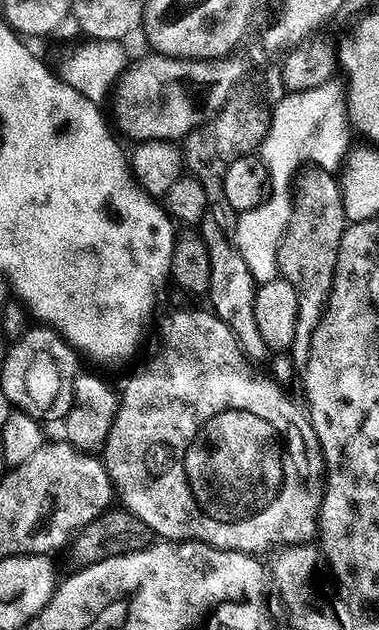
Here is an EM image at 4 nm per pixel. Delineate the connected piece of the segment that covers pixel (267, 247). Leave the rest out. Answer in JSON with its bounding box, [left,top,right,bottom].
[232,81,350,284]

